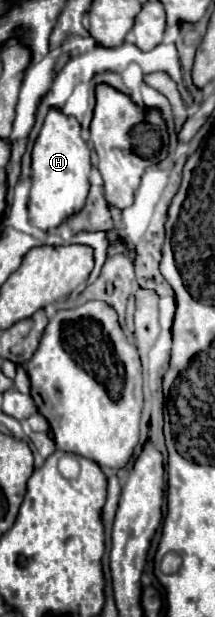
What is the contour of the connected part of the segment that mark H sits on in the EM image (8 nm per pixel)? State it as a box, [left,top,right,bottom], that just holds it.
[29,109,91,229]

